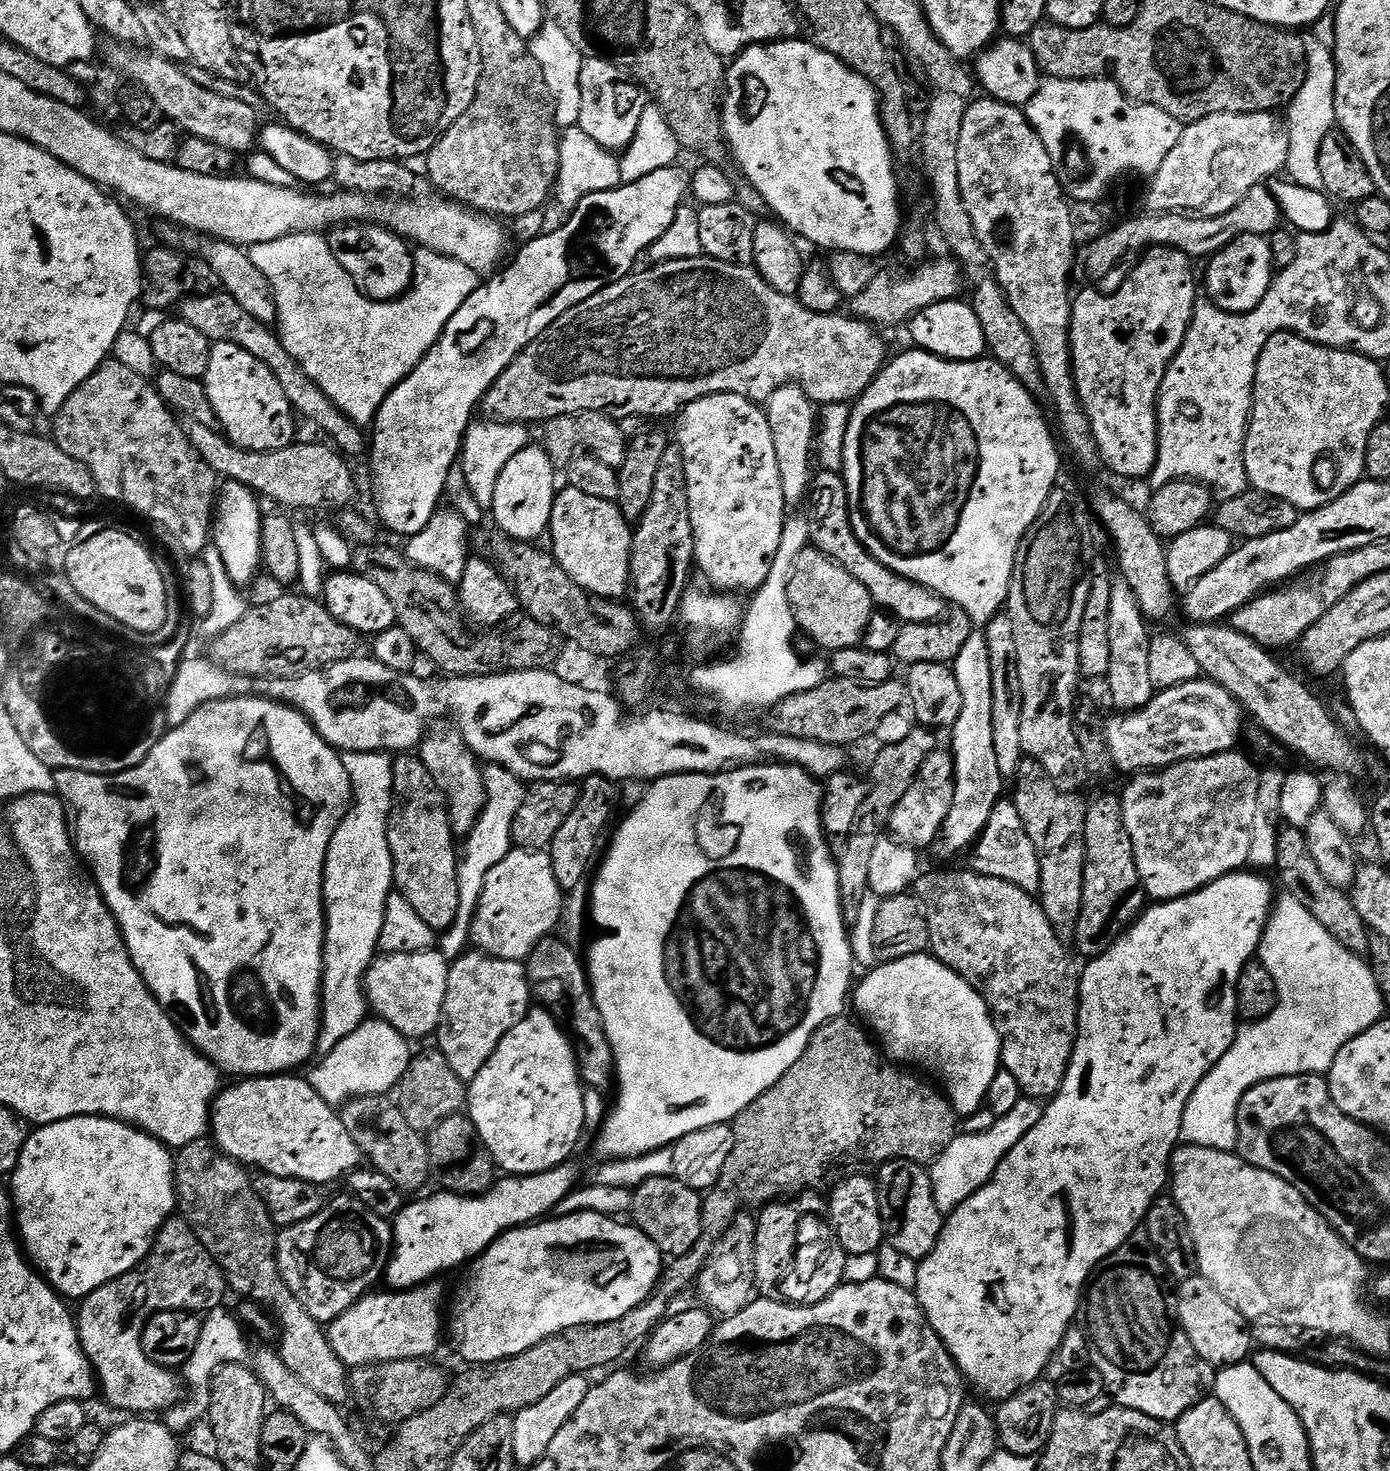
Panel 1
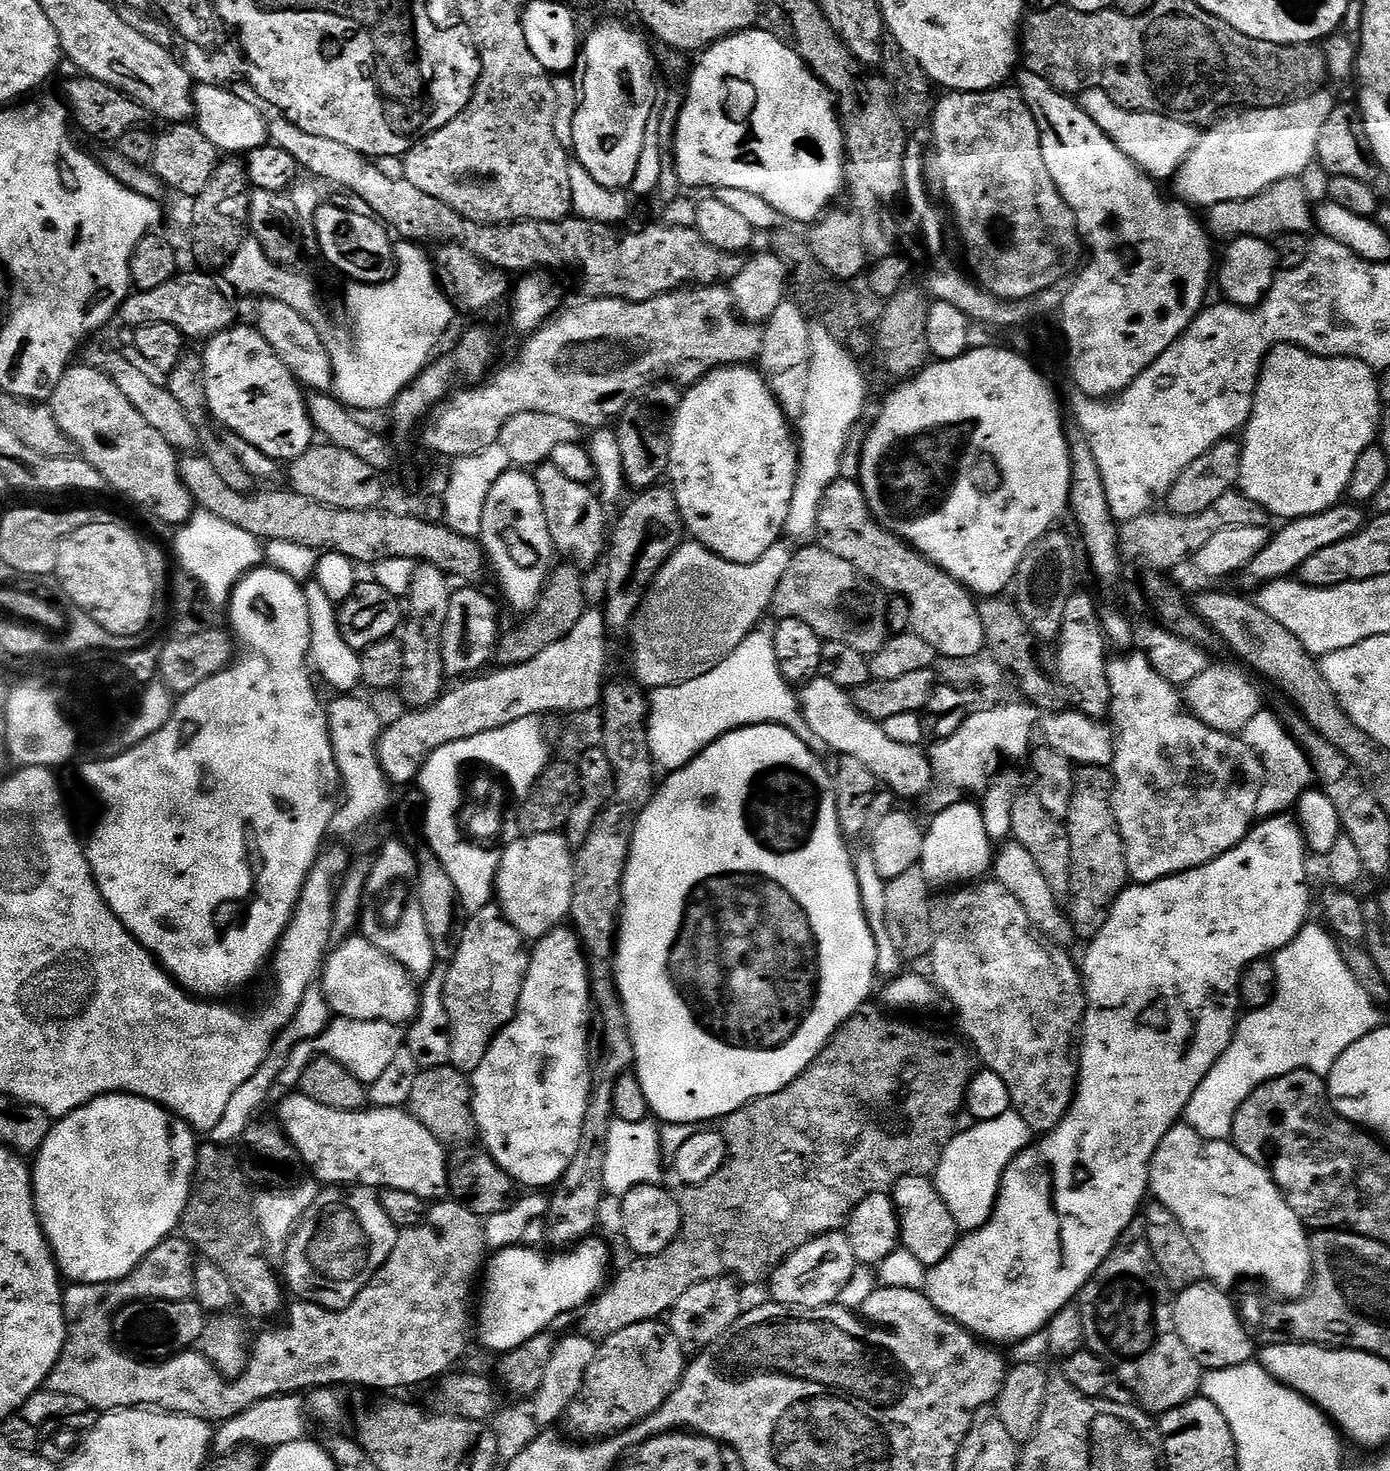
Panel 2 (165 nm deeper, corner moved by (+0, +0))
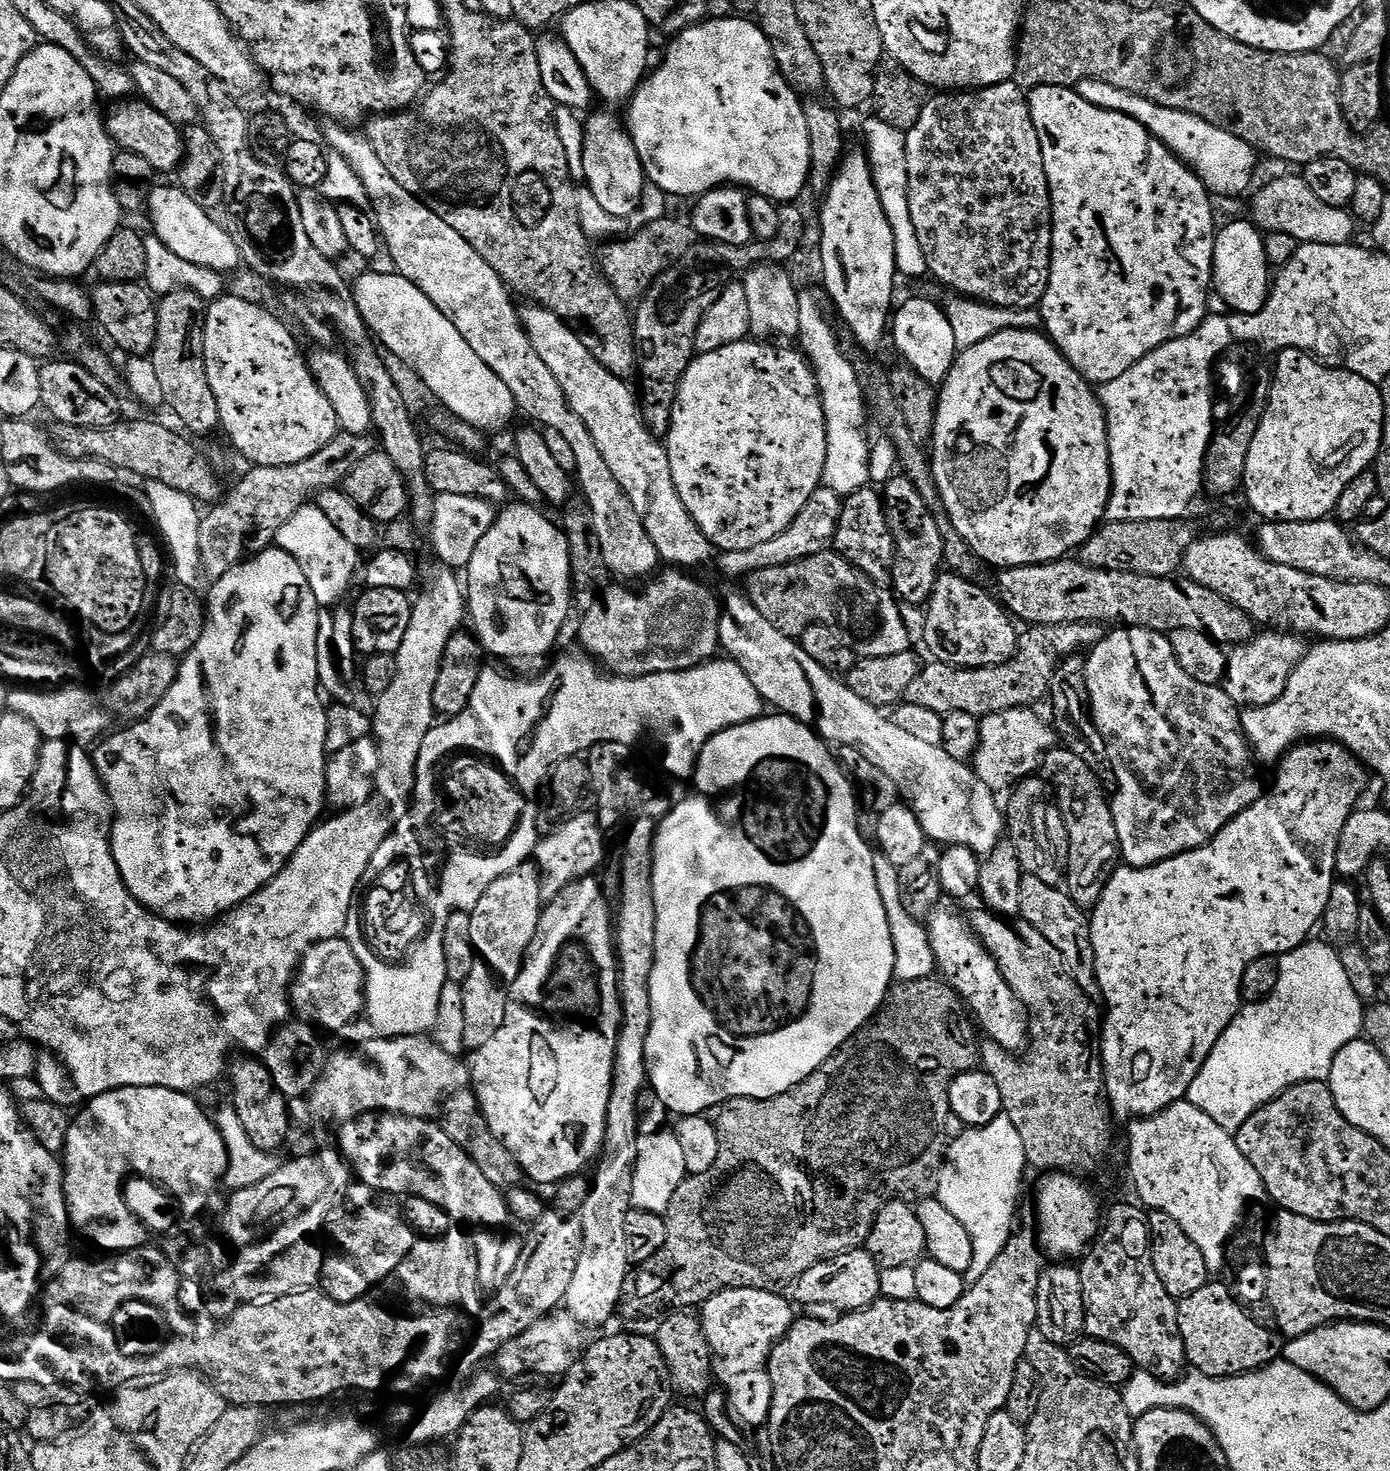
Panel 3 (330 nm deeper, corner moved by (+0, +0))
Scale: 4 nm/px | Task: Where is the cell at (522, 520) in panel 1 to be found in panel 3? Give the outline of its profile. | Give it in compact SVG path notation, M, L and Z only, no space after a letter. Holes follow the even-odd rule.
M512 502L501 507L496 513L496 520L490 526L490 530L486 530L482 542L478 542L478 546L474 550L474 558L470 558L468 563L466 569L466 575L468 575L468 580L466 576L466 612L470 617L470 624L472 620L471 631L489 657L497 656L500 660L540 660L543 656L551 657L553 655L552 647L555 646L556 639L559 638L560 631L563 630L564 623L568 620L568 611L572 608L572 592L574 593L570 546L568 539L564 537L563 527L557 521L555 524L554 521L547 520L540 511L541 509L537 505L523 502Z

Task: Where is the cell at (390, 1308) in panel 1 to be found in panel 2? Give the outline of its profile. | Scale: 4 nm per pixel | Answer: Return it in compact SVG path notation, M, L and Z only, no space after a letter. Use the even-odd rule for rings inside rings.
M444 1198L439 1202L433 1203L428 1209L428 1214L424 1218L423 1224L414 1226L413 1228L399 1229L396 1241L394 1242L394 1250L390 1254L390 1258L377 1270L373 1280L365 1286L358 1294L358 1298L349 1308L323 1308L317 1304L307 1302L293 1303L292 1308L292 1328L272 1328L269 1332L264 1332L256 1340L256 1345L251 1345L248 1365L239 1379L228 1380L218 1372L218 1370L199 1350L189 1350L179 1352L176 1356L172 1356L169 1360L161 1362L145 1362L140 1358L133 1358L131 1355L125 1354L114 1343L112 1335L112 1318L124 1307L134 1300L159 1300L162 1294L176 1294L180 1288L180 1256L184 1256L190 1252L189 1245L181 1242L179 1239L169 1238L161 1242L158 1247L147 1256L147 1258L137 1266L128 1276L115 1280L112 1284L78 1284L69 1283L62 1292L62 1303L64 1305L64 1321L66 1322L66 1342L62 1354L58 1358L58 1362L54 1366L54 1370L48 1376L46 1385L47 1391L57 1392L58 1394L74 1394L74 1398L82 1398L82 1402L88 1404L89 1409L95 1410L100 1408L101 1413L112 1412L115 1408L138 1408L141 1406L151 1406L156 1410L165 1412L181 1412L187 1416L194 1418L202 1418L207 1420L213 1426L219 1426L225 1420L234 1418L242 1410L246 1410L250 1406L254 1406L258 1400L269 1400L272 1396L286 1396L289 1394L304 1394L309 1390L326 1388L329 1386L341 1386L340 1384L357 1384L360 1388L412 1388L415 1384L424 1384L427 1380L433 1382L439 1381L445 1374L451 1373L457 1367L456 1363L464 1356L464 1351L468 1348L468 1335L474 1332L474 1300L472 1304L472 1287L477 1287L478 1277L481 1275L482 1269L486 1264L486 1257L489 1255L488 1239L484 1233L484 1220L476 1213L472 1213L464 1204L455 1198Z

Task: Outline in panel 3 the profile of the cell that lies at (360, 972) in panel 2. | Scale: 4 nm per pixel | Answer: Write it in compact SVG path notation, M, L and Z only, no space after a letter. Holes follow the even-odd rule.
M323 940L310 946L300 961L290 989L290 1004L299 1019L340 1034L364 1011L364 981L363 966L347 941Z

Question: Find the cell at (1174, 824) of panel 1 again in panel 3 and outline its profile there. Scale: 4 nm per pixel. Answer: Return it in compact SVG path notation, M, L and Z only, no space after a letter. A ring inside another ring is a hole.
M1117 627L1104 635L1102 642L1095 644L1087 653L1084 673L1090 694L1092 721L1096 723L1096 729L1106 742L1110 769L1112 768L1113 774L1116 775L1116 796L1114 792L1110 803L1114 814L1114 826L1118 830L1120 856L1127 867L1149 868L1161 864L1163 860L1173 860L1178 854L1209 844L1235 816L1242 814L1242 810L1258 802L1258 798L1262 795L1260 780L1256 777L1258 764L1240 725L1241 709L1225 694L1220 684L1207 684L1190 678L1190 674L1186 674L1186 670L1178 662L1172 641L1165 633L1151 632L1145 628Z

